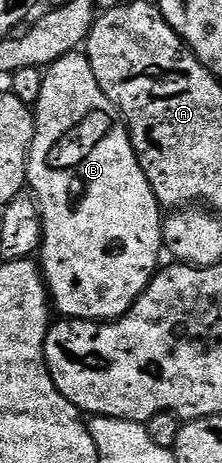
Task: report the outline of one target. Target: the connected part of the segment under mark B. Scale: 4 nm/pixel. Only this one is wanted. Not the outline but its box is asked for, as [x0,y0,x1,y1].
[27,51,164,321]

